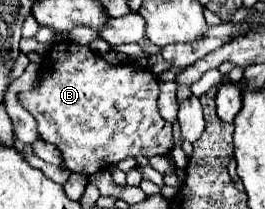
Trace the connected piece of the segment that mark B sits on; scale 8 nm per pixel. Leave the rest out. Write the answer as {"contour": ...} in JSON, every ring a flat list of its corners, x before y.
{"contour":[[69,39,53,43,43,59,39,85,27,93,19,93,17,97,19,103,35,117,39,137,53,143,61,151,63,165,73,173,93,175,95,171,101,171,127,157,167,155,173,149,171,123,161,117,157,107,159,81,155,73,149,69,139,69,131,63,111,65,87,45,79,45]]}

